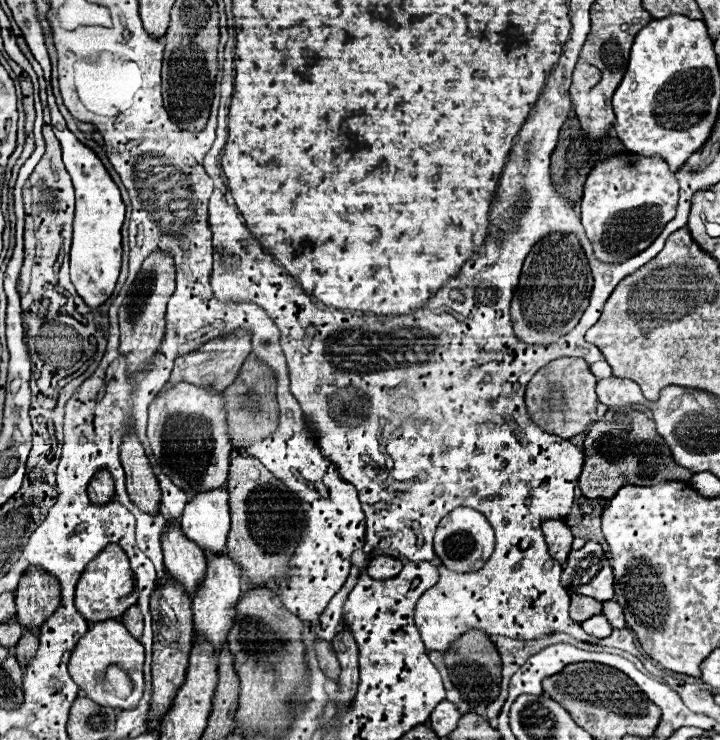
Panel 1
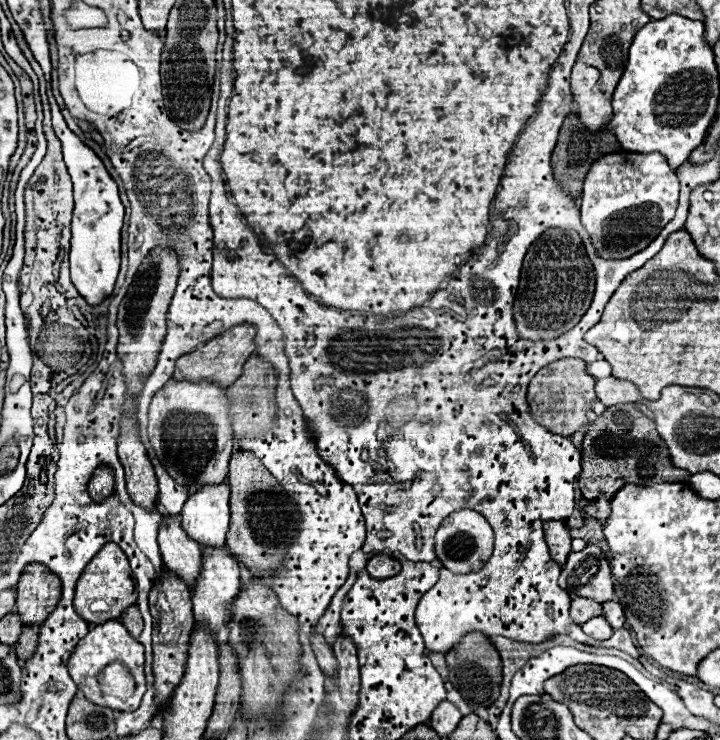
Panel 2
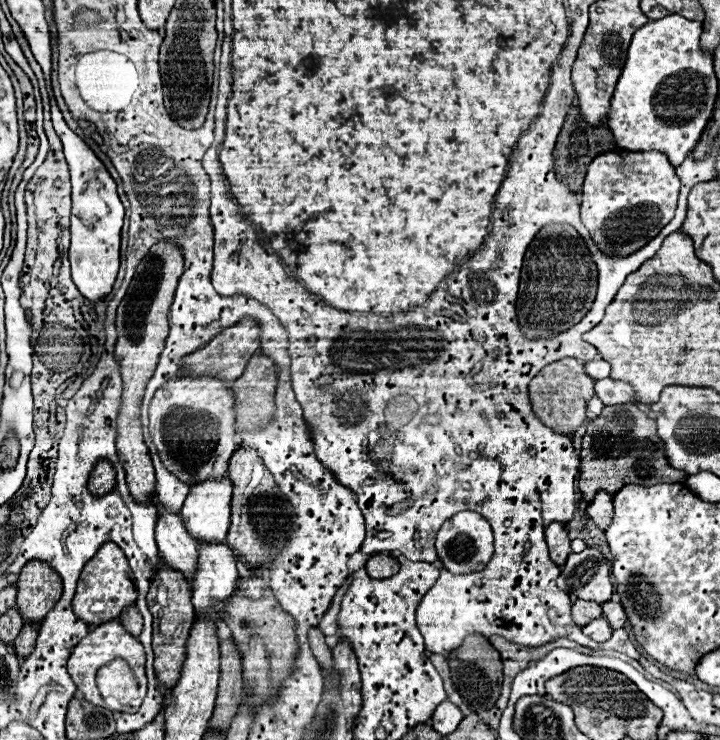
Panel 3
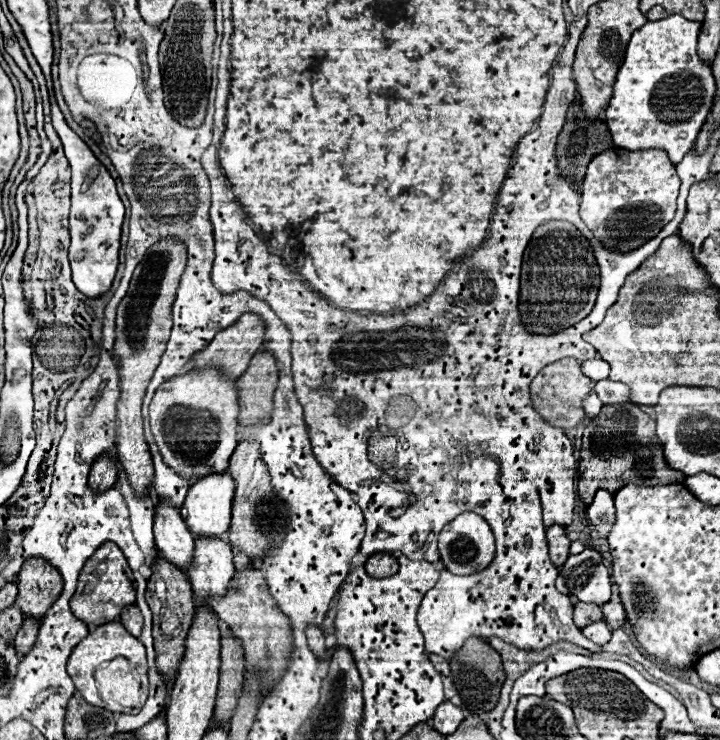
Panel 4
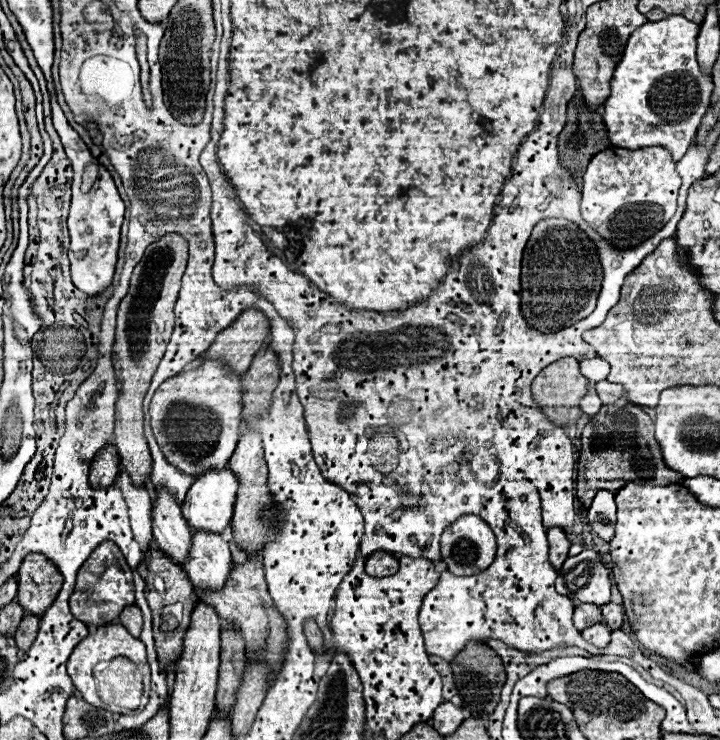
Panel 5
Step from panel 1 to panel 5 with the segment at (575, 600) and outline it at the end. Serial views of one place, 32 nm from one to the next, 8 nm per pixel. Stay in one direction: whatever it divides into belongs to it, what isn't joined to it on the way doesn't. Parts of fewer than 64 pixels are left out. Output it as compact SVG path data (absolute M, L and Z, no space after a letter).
M578 604L574 610L574 626L578 630L584 630L584 626L590 626L592 622L600 622L600 606L596 604Z

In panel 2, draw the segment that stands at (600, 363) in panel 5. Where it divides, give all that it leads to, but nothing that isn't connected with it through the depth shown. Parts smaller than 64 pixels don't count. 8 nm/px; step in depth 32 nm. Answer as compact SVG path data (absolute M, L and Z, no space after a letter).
M598 360L598 362L588 364L588 372L590 372L596 380L600 380L600 378L608 378L608 376L610 376L610 366L608 366L606 360Z

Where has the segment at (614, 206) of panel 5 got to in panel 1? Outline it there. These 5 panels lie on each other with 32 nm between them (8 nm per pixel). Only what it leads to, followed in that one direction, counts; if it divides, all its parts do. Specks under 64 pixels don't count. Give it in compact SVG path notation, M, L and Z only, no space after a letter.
M632 152L612 156L588 174L582 196L582 226L594 248L594 256L600 262L624 262L640 252L644 252L662 232L662 228L674 218L678 202L678 186L674 174L668 170L668 164L662 158L636 156Z

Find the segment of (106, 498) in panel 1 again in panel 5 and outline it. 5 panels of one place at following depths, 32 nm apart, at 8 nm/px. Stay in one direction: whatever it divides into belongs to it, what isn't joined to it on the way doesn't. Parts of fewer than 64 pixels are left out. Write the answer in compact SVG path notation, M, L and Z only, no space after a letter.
M108 446L100 450L90 466L90 486L92 488L108 488L116 482L118 476L118 452L116 446Z

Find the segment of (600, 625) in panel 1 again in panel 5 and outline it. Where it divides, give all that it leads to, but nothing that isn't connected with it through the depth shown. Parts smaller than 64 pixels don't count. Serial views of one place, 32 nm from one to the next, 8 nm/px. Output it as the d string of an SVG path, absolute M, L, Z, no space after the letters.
M598 622L598 624L594 624L594 626L584 628L584 630L582 630L582 636L584 636L588 642L592 642L594 646L604 648L604 646L610 642L610 632L612 632L612 630L610 630L604 622Z

